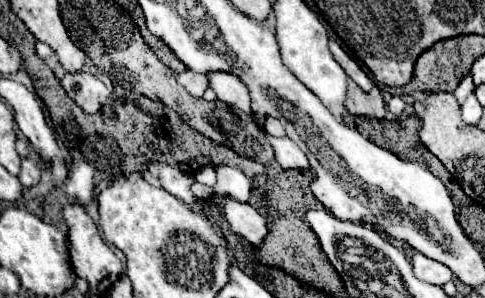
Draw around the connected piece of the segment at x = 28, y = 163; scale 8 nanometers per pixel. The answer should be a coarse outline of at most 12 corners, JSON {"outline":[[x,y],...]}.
{"outline":[[25,158],[21,162],[19,182],[35,186],[41,176],[41,168]]}

